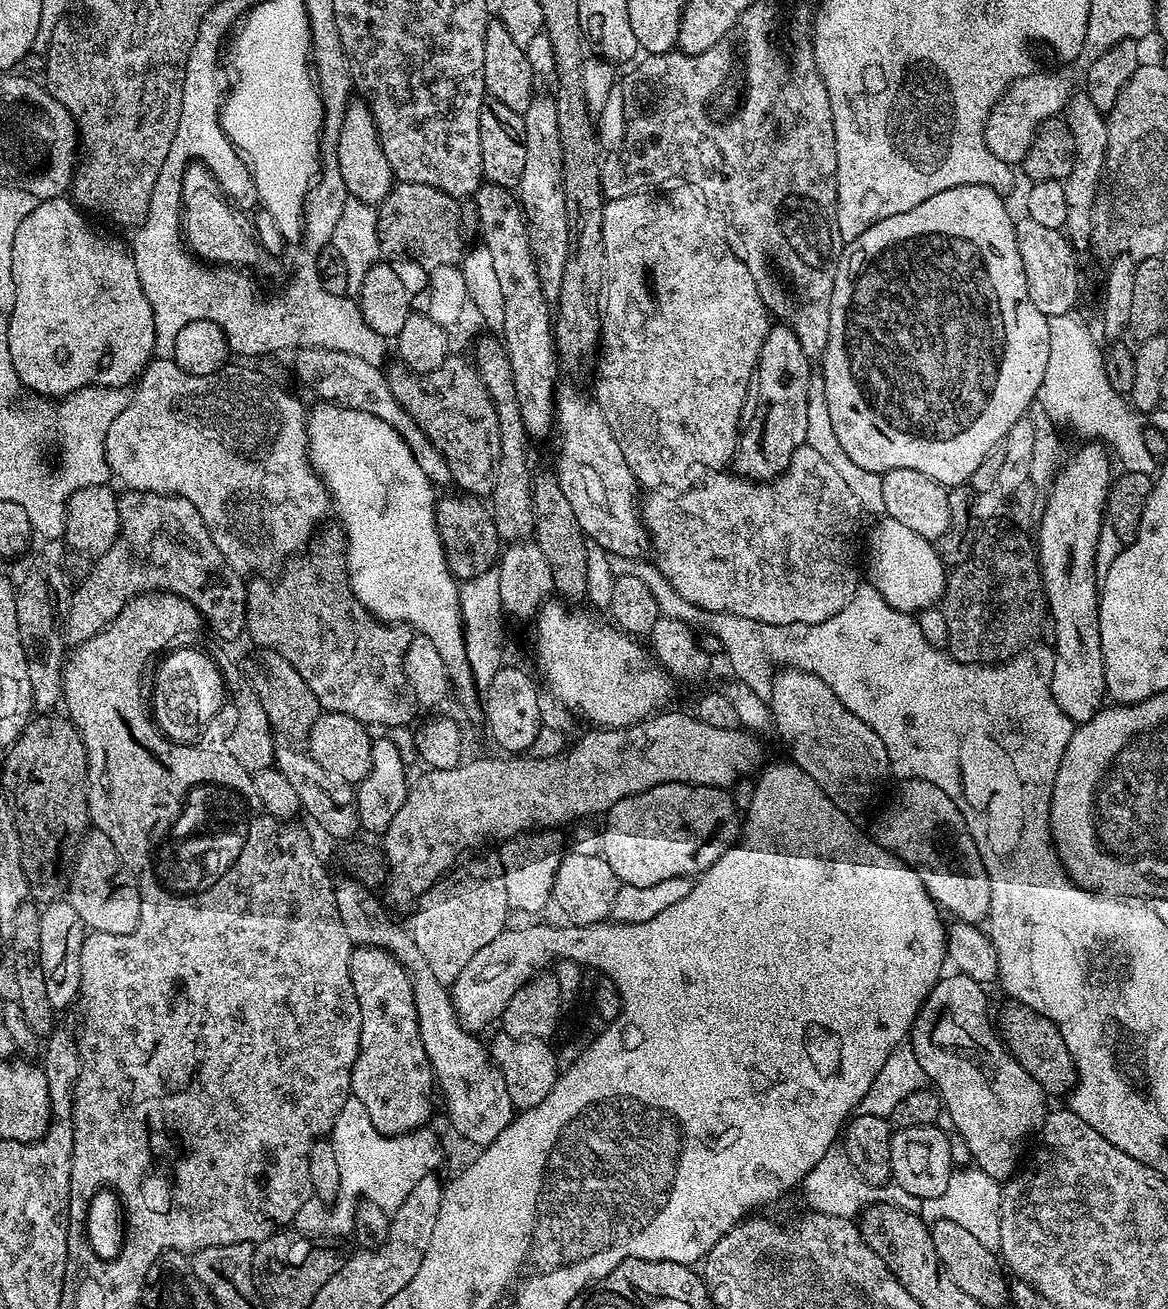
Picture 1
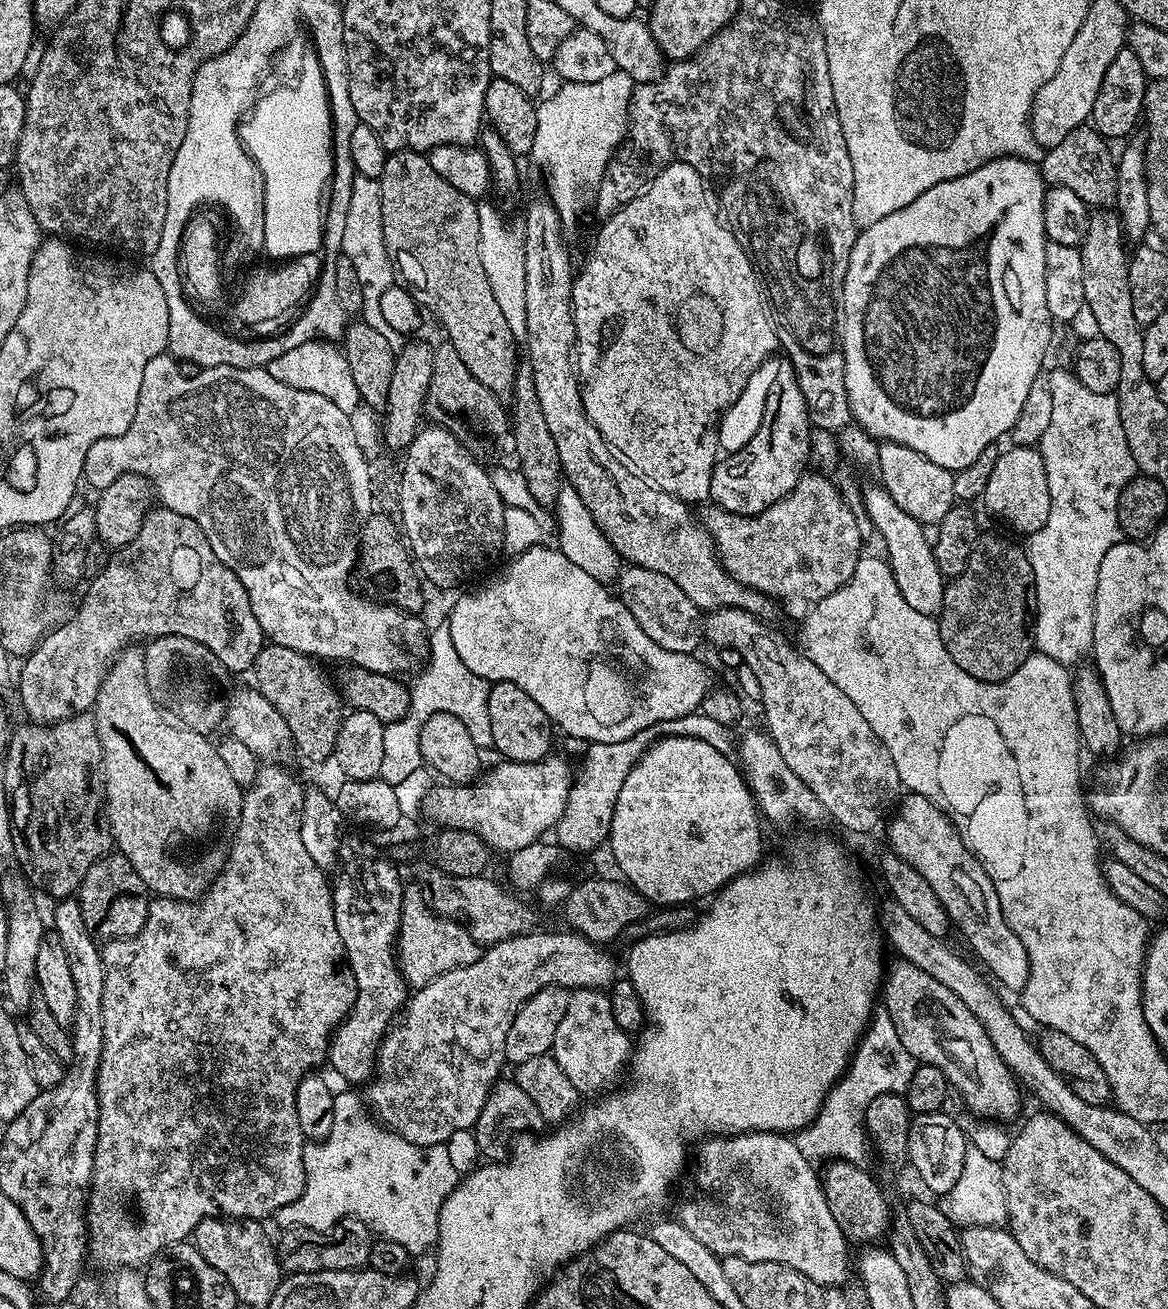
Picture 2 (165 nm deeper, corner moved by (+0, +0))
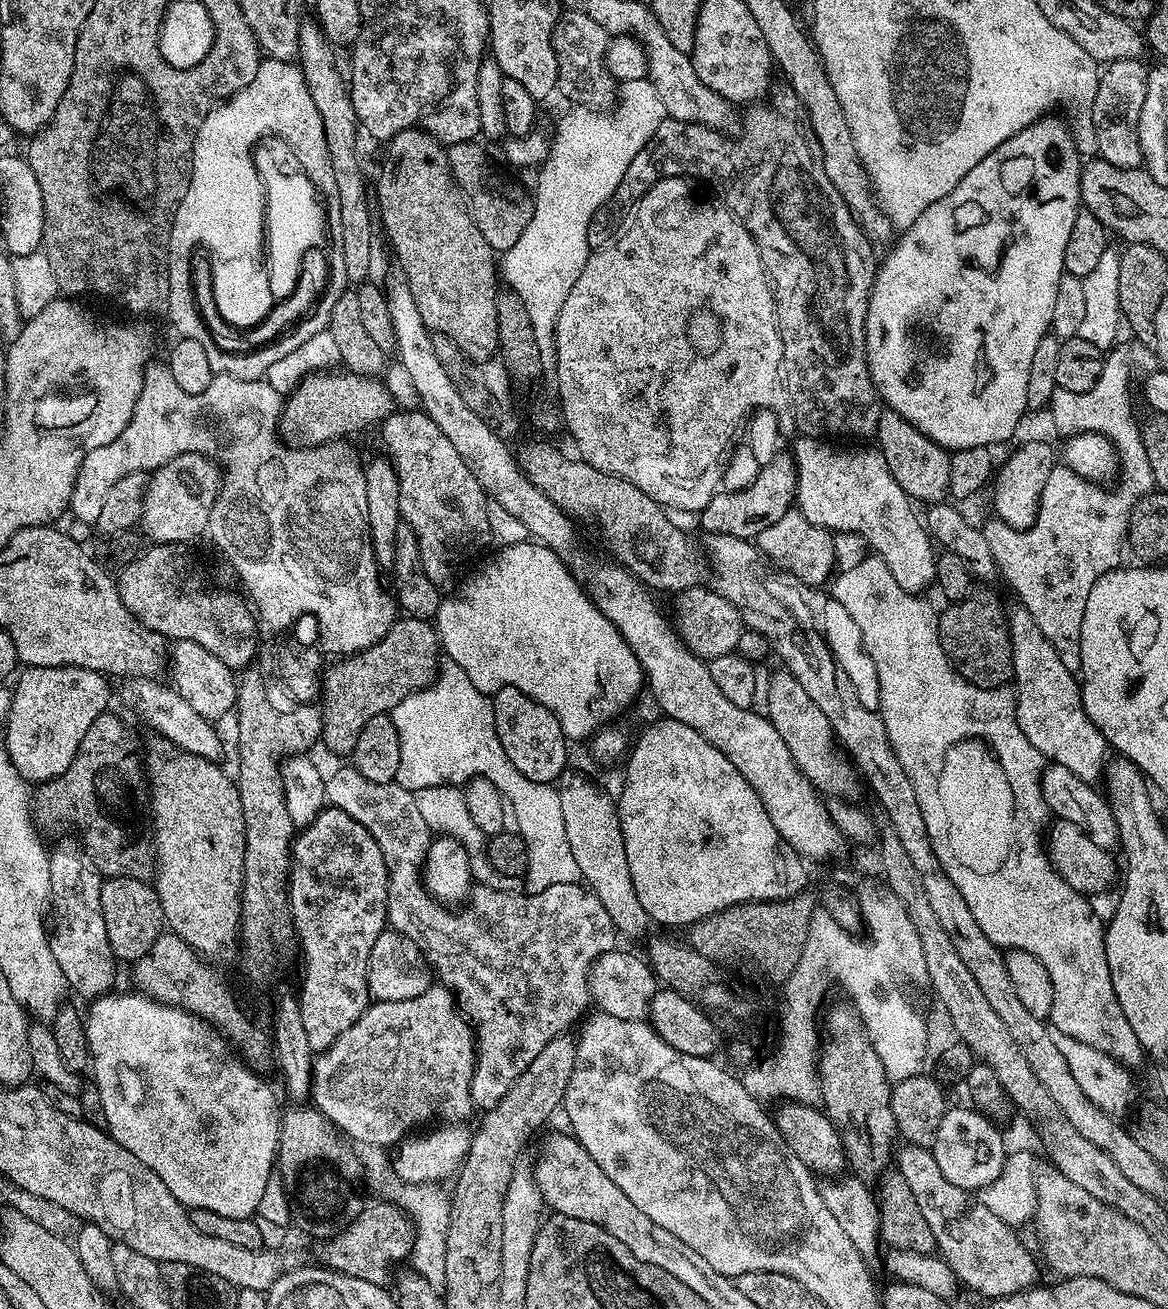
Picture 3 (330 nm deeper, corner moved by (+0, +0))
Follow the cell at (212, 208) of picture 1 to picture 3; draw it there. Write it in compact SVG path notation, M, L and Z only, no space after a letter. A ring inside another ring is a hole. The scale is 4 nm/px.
M323 247L311 248L305 256L300 275L296 277L296 285L287 293L285 300L277 299L272 307L268 309L259 322L253 328L248 328L243 332L240 328L235 328L222 315L221 309L216 302L216 289L212 287L212 265L213 261L207 255L196 254L192 258L192 293L196 299L196 309L200 312L200 317L204 319L212 340L224 352L254 352L272 343L273 340L280 339L297 322L301 321L312 311L317 300L324 292L324 287L328 285L328 253Z

